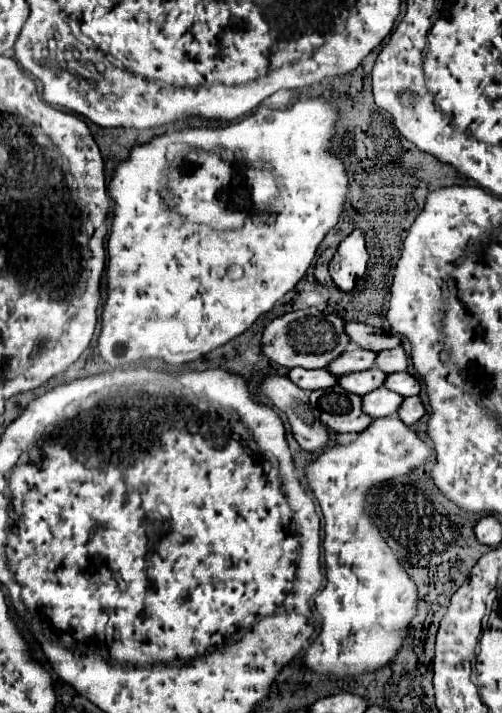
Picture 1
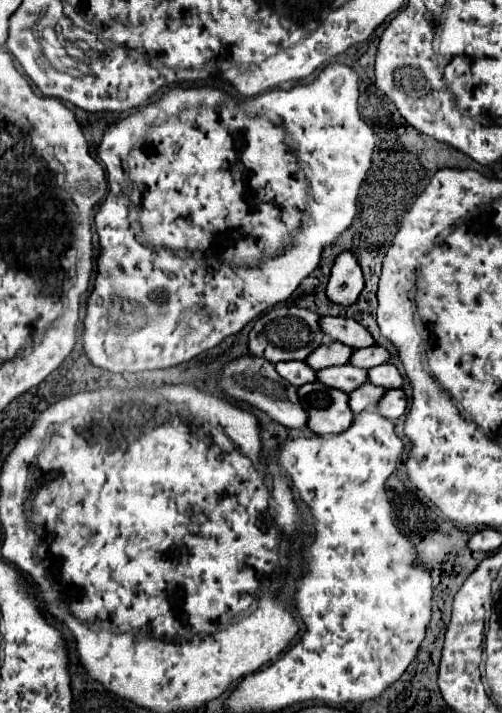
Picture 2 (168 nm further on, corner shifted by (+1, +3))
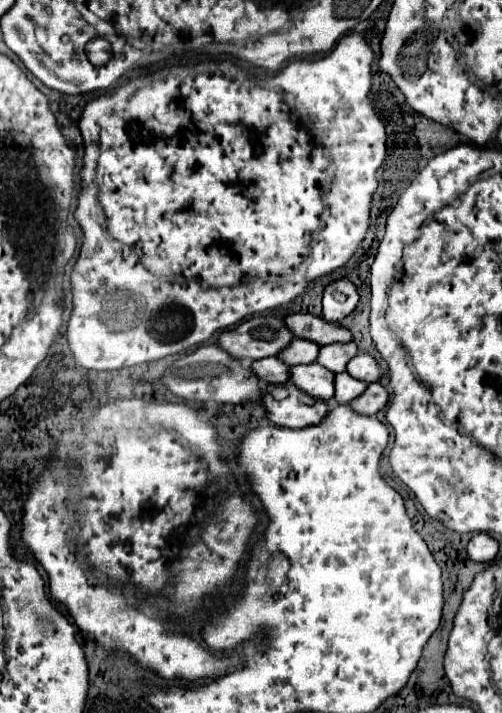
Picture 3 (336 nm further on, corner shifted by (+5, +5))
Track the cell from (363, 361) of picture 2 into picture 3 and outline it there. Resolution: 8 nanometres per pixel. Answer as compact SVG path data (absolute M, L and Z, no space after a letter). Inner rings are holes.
M354 341L352 343L332 343L332 345L324 345L320 349L318 363L334 373L342 373L342 371L346 371L348 361L356 355L358 355L358 349L356 349Z

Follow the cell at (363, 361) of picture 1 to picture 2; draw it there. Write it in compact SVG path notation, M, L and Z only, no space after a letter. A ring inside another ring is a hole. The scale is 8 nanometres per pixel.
M332 341L324 347L318 347L318 351L312 351L312 355L308 355L306 363L314 371L318 371L318 369L326 369L332 365L346 365L350 361L350 355L352 355L352 347Z

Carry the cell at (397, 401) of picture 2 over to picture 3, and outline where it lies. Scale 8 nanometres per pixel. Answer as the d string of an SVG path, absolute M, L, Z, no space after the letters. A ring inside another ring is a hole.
M370 383L368 389L352 401L352 409L362 415L376 415L388 405L388 391L380 383Z

